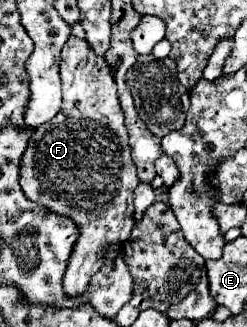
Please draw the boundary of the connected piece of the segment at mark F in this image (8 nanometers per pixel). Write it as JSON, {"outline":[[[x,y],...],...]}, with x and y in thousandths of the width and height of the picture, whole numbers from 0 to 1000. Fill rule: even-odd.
{"outline":[[[283,110],[251,147],[243,232],[259,294],[251,330],[227,361],[211,361],[211,385],[146,391],[146,404],[113,428],[113,453],[81,489],[81,569],[113,612],[170,624],[219,654],[275,661],[316,691],[324,722],[275,795],[251,875],[275,911],[324,911],[348,893],[372,844],[421,813],[437,752],[502,746],[526,728],[543,691],[543,581],[567,550],[526,477],[518,398],[502,385],[502,349],[478,318],[470,251],[429,183],[397,171],[340,116]]]}

